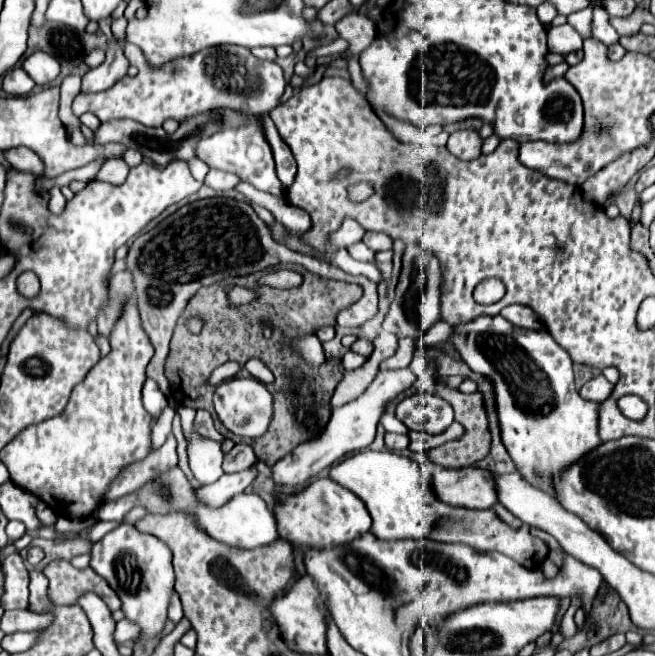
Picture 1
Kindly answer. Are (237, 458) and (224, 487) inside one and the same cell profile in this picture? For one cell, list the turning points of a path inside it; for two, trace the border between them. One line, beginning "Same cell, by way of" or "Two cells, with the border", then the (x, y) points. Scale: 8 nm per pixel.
Two cells, with the border (224, 474), (237, 473), (238, 471), (243, 471), (244, 469), (248, 469), (249, 466), (256, 464)

